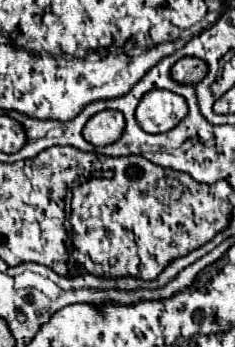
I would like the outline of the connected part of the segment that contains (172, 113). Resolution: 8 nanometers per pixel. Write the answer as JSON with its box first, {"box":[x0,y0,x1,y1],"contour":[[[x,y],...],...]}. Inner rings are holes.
{"box":[136,89,188,133],"contour":[[[154,89],[140,99],[136,107],[136,121],[146,133],[166,133],[176,127],[186,113],[188,107],[184,97],[172,91]]]}

